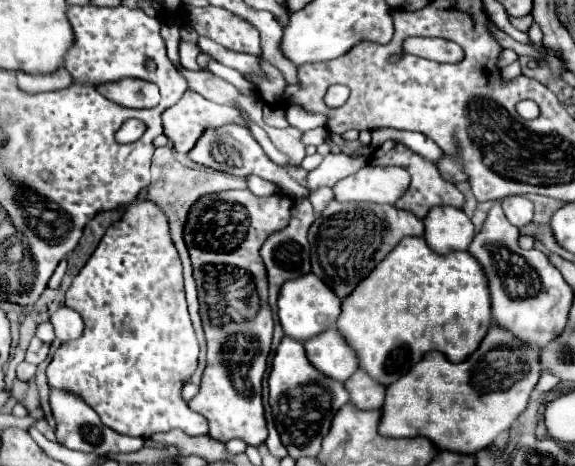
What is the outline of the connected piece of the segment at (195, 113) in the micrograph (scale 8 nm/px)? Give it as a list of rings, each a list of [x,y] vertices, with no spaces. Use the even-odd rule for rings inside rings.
[[[187,90],[187,92],[183,94],[183,98],[181,98],[175,106],[171,106],[169,110],[163,112],[165,136],[173,140],[177,152],[185,154],[187,154],[195,146],[197,140],[203,136],[203,130],[209,130],[209,128],[215,130],[215,128],[221,128],[221,126],[225,126],[225,124],[247,126],[247,122],[241,118],[241,114],[235,112],[233,108],[213,104],[213,102],[209,102],[207,98],[203,98],[201,94],[191,92],[191,90]]]

